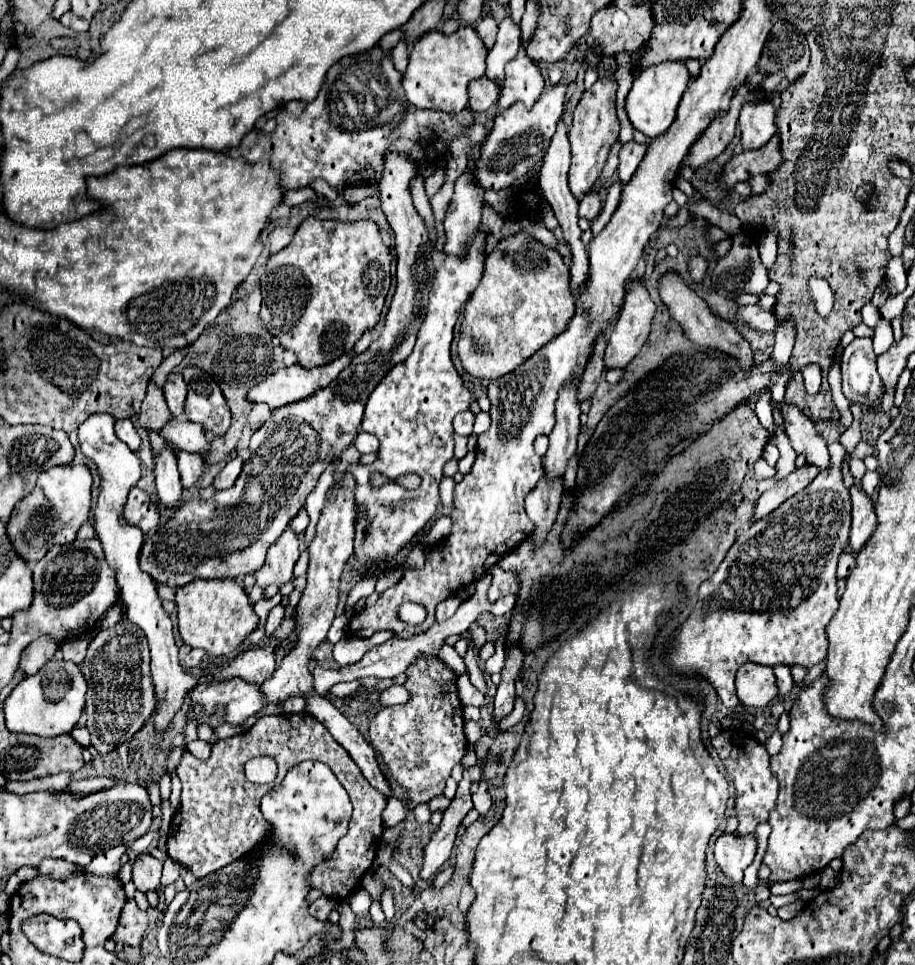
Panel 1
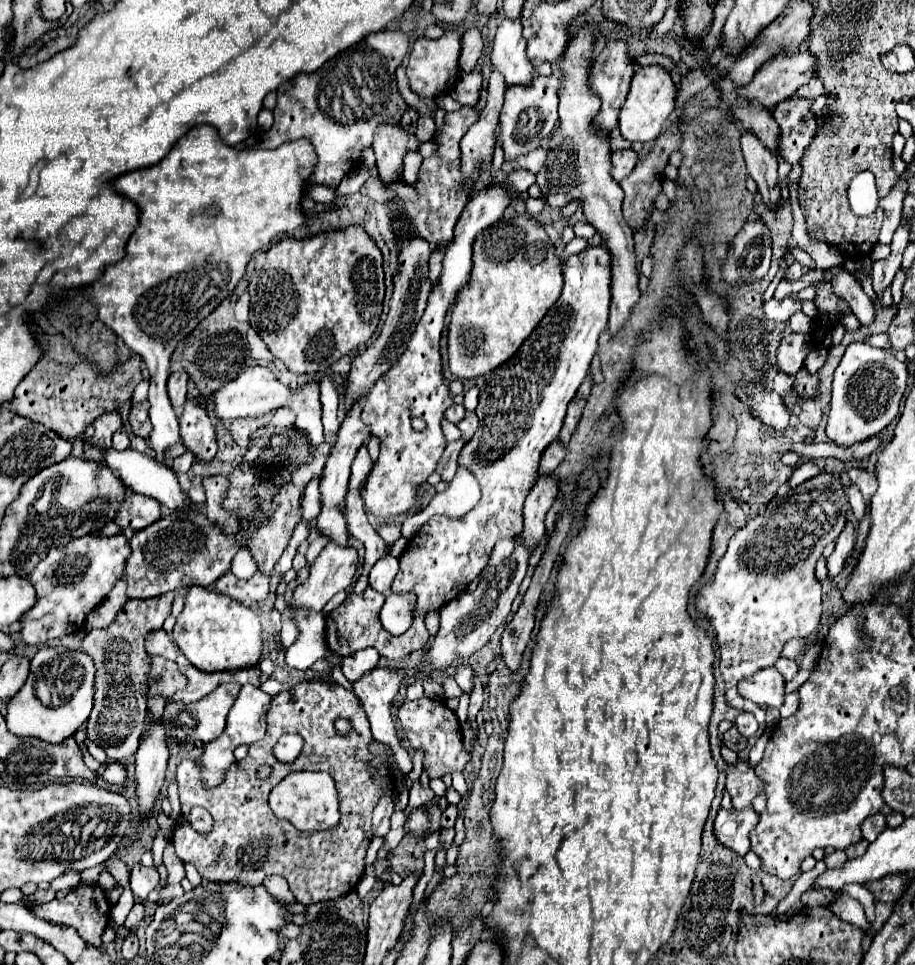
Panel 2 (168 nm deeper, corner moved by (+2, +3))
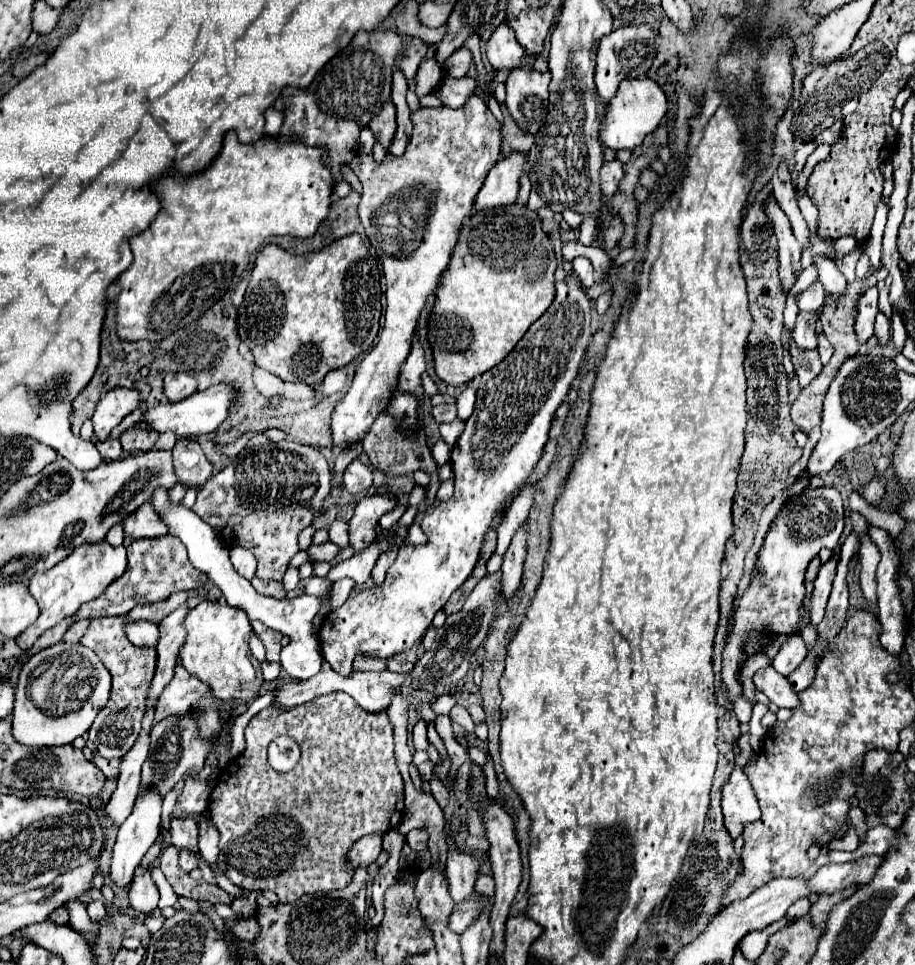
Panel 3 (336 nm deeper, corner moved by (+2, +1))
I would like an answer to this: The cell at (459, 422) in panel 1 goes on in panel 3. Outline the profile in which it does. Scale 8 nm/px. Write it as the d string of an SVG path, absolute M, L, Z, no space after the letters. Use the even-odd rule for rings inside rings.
M447 403L437 405L437 407L433 407L433 417L435 417L437 423L449 423L449 421L453 421L457 417L457 407L447 405Z

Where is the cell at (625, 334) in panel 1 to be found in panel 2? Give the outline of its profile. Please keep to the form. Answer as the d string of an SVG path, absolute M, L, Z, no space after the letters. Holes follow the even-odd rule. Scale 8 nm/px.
M587 25L577 27L561 55L561 89L559 89L559 125L547 141L547 161L535 175L541 189L541 199L551 207L565 207L571 201L581 201L583 215L589 225L601 235L603 245L611 253L611 311L609 333L615 335L631 317L633 305L639 301L637 267L633 251L633 229L623 221L623 189L611 177L611 143L609 133L593 129L593 119L601 109L601 99L591 89L589 73L593 59L595 35Z

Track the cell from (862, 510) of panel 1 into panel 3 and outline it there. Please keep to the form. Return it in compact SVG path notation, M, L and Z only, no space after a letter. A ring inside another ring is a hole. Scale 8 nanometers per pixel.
M833 553L831 559L821 565L819 575L815 579L815 589L813 589L813 597L811 597L811 625L813 627L819 627L819 623L823 621L827 599L829 599L829 593L831 593L831 583L835 579L837 559L839 559L837 553Z

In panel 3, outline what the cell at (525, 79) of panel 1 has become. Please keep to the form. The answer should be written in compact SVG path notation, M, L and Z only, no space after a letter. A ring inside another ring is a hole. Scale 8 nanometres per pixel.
M501 23L487 43L487 59L495 71L511 71L521 65L525 51L515 39L515 31Z

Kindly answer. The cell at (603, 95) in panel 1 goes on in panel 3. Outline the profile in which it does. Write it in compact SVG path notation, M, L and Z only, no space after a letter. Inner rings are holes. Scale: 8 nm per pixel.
M649 25L621 27L601 39L599 49L597 49L595 85L597 85L597 93L603 99L603 103L609 103L615 97L619 83L623 79L635 75L635 71L647 71L651 67L653 57L655 57L655 43L657 43L657 35L653 33L653 29Z

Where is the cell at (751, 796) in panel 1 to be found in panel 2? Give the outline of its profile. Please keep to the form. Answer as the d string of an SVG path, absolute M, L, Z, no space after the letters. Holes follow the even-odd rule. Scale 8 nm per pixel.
M739 761L735 767L727 765L727 791L733 799L735 809L751 807L755 795L763 791L763 781L755 775L747 761Z

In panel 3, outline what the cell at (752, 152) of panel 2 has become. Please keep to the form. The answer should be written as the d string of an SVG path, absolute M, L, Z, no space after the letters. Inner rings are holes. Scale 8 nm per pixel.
M769 195L763 201L763 211L769 219L769 223L773 225L777 243L779 243L779 277L783 281L783 289L789 291L795 283L795 279L799 277L801 269L801 245L793 235L793 227L787 219L787 215L783 213L783 209L779 207L777 199L773 195Z

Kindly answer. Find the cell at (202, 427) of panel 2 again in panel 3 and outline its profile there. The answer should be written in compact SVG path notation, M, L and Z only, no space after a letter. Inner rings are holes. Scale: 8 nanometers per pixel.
M179 439L173 447L173 463L179 481L187 487L201 487L213 475L213 465L197 439Z

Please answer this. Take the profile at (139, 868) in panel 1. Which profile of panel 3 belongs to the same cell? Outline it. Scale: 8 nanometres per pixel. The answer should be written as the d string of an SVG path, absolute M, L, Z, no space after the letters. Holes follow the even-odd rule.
M139 867L129 887L129 903L139 913L151 913L159 903L159 891L147 869Z

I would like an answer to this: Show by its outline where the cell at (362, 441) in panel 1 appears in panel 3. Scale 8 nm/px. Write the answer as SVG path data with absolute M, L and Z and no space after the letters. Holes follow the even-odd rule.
M355 457L355 459L349 463L349 467L345 469L343 483L345 483L345 489L347 489L351 495L365 493L365 491L369 491L369 487L373 485L373 471L371 471L359 457Z

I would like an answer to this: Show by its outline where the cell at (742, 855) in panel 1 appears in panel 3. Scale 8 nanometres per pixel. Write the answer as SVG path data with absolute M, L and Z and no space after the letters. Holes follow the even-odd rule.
M741 767L733 769L729 783L723 787L721 805L723 805L725 829L729 831L731 839L737 839L747 823L753 823L761 817L757 797Z

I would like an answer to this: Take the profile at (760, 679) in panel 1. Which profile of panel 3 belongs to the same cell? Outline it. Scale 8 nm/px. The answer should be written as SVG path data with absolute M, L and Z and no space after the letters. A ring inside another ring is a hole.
M773 667L759 669L753 677L753 683L755 683L757 691L765 693L769 697L769 701L775 703L777 707L795 709L799 705L799 697L793 691L791 683L783 675L779 675Z

